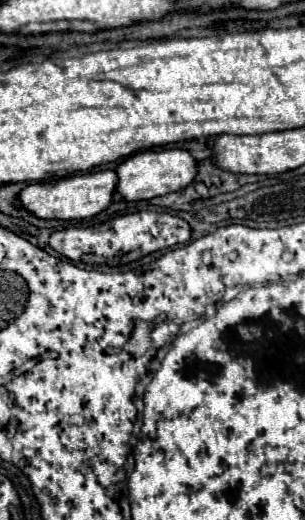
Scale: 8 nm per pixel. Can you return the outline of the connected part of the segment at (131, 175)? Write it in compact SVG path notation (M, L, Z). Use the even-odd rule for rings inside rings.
M167 148L167 150L143 150L135 152L127 160L123 160L117 168L117 194L127 200L151 200L155 196L163 196L167 192L175 192L185 188L197 174L195 158L181 148Z

